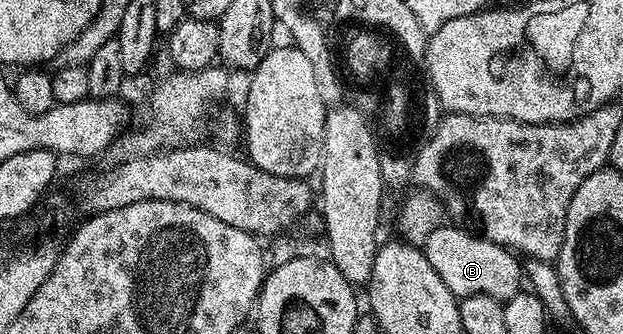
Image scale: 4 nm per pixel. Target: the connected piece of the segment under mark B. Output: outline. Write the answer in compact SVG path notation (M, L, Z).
M443 226L432 230L424 245L428 262L432 262L432 270L436 270L440 278L444 278L444 286L448 286L448 290L452 290L452 294L459 298L488 294L488 298L503 302L511 300L524 284L524 268L519 257L509 248L494 244L473 231L465 232L462 229L465 227L454 227L458 228Z

